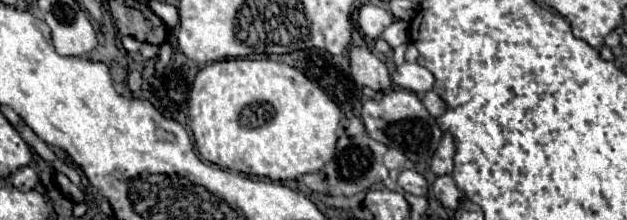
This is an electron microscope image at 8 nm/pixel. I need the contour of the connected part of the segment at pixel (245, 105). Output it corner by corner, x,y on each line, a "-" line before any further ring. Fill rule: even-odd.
231,58
199,70
189,96
189,124
199,154
227,170
285,182
321,170
335,154
341,112
297,68
269,58

